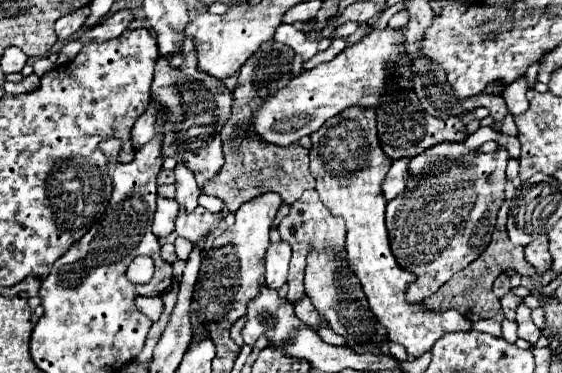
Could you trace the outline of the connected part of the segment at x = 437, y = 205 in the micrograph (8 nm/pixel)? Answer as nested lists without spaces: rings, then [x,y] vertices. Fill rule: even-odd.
[[[464,141],[434,145],[410,159],[406,191],[386,207],[392,255],[402,269],[408,269],[418,279],[406,293],[408,302],[421,304],[454,273],[484,253],[504,201],[508,159],[510,155],[504,145],[498,145],[496,153],[482,155],[478,149],[464,149]],[[464,157],[472,157],[472,169]],[[414,265],[424,269],[414,269]]]

